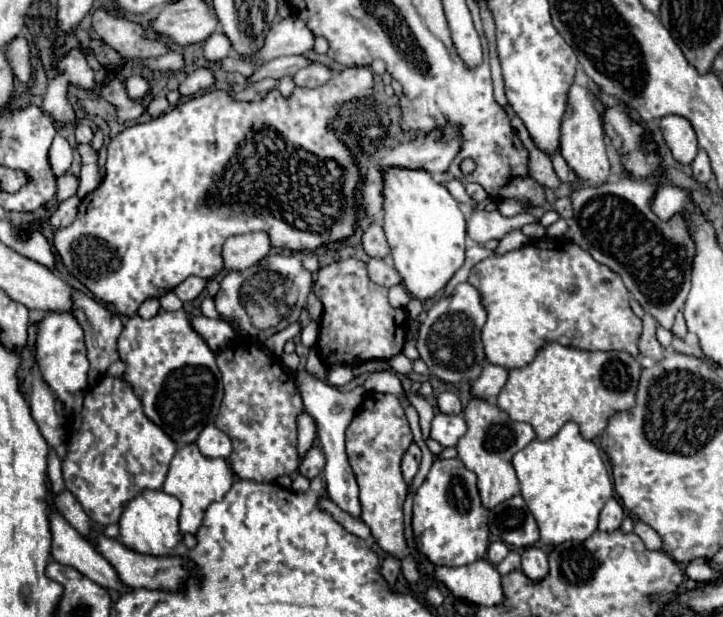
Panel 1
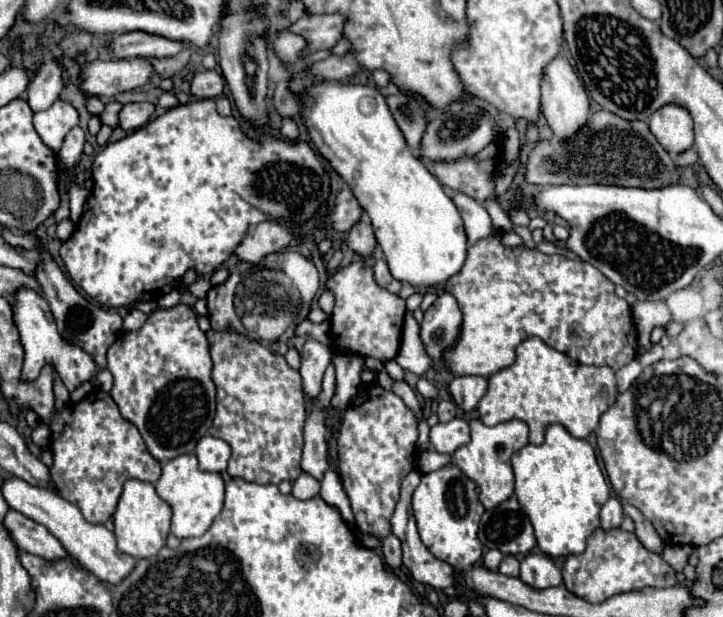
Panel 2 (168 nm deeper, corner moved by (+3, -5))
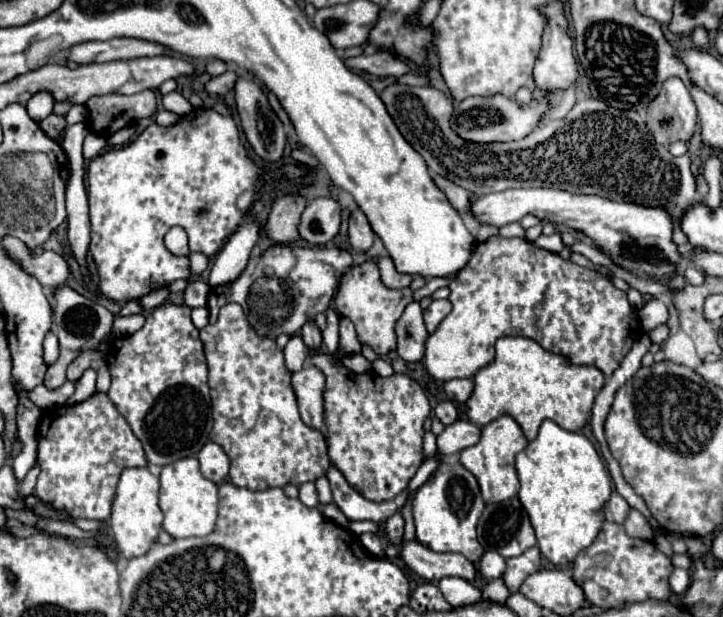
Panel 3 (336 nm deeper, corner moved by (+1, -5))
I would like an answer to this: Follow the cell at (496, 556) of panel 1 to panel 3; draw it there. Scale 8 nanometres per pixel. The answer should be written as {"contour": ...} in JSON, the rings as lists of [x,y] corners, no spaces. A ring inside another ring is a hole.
{"contour":[[[484,552],[484,556],[480,558],[480,576],[484,580],[494,580],[504,574],[504,566],[504,558],[498,552]]]}

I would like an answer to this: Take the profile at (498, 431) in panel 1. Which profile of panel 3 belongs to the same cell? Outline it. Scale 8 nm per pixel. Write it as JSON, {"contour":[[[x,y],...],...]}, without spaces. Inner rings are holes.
{"contour":[[[500,416],[494,422],[482,426],[482,436],[480,436],[478,444],[464,448],[460,452],[460,464],[476,476],[480,490],[482,490],[482,498],[486,504],[504,502],[504,500],[518,494],[520,484],[518,484],[516,468],[514,468],[514,456],[520,450],[524,450],[526,446],[528,446],[528,440],[522,434],[522,428],[518,426],[518,422],[510,416]]]}

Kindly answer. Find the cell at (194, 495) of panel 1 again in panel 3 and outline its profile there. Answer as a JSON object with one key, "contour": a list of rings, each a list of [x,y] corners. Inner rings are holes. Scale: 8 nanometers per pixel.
{"contour":[[[182,458],[164,466],[160,472],[160,508],[164,512],[162,526],[172,538],[206,536],[218,520],[218,486],[200,474],[196,458]]]}

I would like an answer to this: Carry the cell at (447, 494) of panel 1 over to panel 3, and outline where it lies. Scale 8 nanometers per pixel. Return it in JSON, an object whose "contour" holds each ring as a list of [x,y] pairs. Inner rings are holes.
{"contour":[[[442,462],[428,482],[418,488],[412,500],[416,540],[434,552],[458,552],[476,562],[484,552],[476,538],[476,524],[484,506],[476,478],[462,464]]]}

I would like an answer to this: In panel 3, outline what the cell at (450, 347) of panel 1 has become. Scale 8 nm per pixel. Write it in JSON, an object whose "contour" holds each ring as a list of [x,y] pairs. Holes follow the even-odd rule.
{"contour":[[[434,300],[426,310],[424,310],[424,322],[428,332],[434,332],[438,328],[438,324],[448,316],[448,312],[452,310],[450,300]]]}

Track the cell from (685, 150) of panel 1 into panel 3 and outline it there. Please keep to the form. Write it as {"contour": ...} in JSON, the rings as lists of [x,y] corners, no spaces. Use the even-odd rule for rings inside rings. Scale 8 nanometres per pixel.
{"contour":[[[668,78],[664,82],[658,98],[648,106],[646,126],[658,144],[670,146],[674,142],[690,142],[690,138],[696,130],[696,104],[690,98],[690,92],[680,78]]]}

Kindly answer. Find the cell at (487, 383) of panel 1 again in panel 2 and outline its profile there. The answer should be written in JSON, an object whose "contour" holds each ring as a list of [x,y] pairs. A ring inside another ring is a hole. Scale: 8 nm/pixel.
{"contour":[[[456,376],[450,382],[450,394],[464,412],[476,410],[478,400],[486,394],[486,388],[488,382],[482,376]]]}

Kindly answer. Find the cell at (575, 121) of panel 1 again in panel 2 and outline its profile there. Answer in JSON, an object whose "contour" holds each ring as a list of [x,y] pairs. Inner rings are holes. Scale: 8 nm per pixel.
{"contour":[[[562,52],[556,54],[556,58],[552,58],[552,62],[548,62],[548,66],[544,68],[540,88],[542,88],[542,104],[540,104],[540,108],[542,108],[542,112],[546,116],[548,126],[552,128],[552,132],[560,140],[574,136],[580,130],[580,126],[584,126],[584,122],[588,120],[590,104],[588,104],[588,94],[586,94],[580,78],[576,76],[574,68],[570,66],[568,58]]]}

